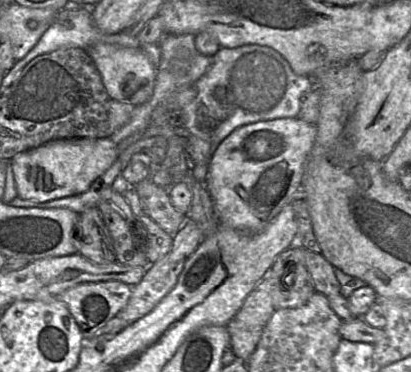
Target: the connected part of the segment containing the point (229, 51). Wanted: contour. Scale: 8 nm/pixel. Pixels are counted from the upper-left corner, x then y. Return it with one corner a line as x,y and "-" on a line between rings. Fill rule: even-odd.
257,44
236,48
221,47
212,57
209,69
197,81
172,94
167,100
167,105
159,106
180,109
183,112
184,127
191,135
209,141
212,154
230,133
243,125
281,118
297,118
302,97
313,87
314,81
311,77
295,74
287,60
271,47
-
221,105
230,106
231,114
226,120
219,122
218,109

